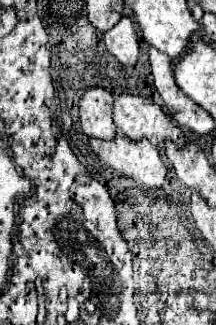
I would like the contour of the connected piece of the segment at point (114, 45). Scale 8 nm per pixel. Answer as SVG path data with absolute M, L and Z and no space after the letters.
M122 17L116 27L104 33L104 45L122 65L138 61L138 37L130 17Z

